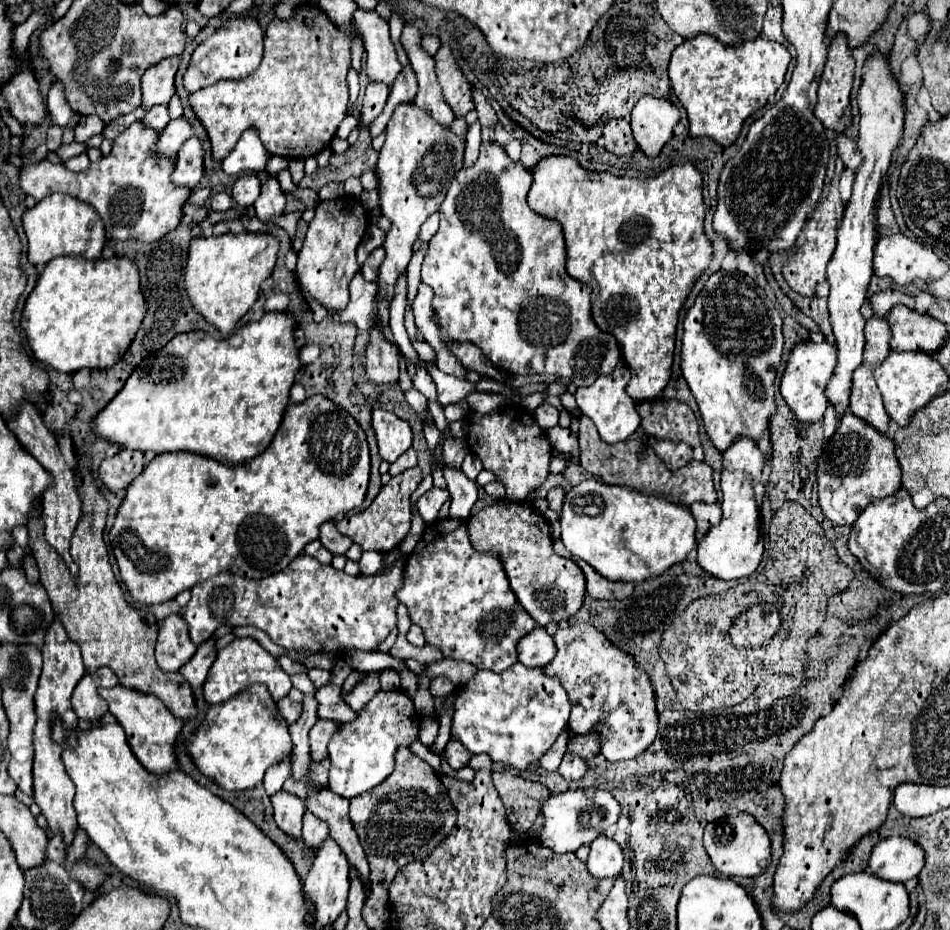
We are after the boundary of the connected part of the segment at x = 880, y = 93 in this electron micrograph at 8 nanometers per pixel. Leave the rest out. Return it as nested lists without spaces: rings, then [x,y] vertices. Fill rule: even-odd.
[[[870,57],[866,61],[866,77],[858,93],[858,105],[860,105],[860,137],[858,147],[864,157],[850,203],[844,211],[840,229],[838,229],[838,245],[832,261],[828,263],[828,283],[830,283],[830,297],[828,297],[828,309],[830,309],[830,325],[836,337],[836,349],[838,349],[838,363],[834,369],[834,375],[830,379],[830,385],[826,387],[826,397],[830,405],[836,409],[838,421],[844,417],[848,405],[850,405],[850,389],[852,389],[852,373],[862,365],[862,353],[864,353],[864,325],[866,319],[860,313],[860,307],[866,301],[866,289],[874,275],[872,271],[872,257],[874,257],[874,245],[878,233],[874,233],[874,217],[878,211],[878,195],[882,179],[890,167],[892,153],[898,147],[898,141],[904,133],[904,95],[900,93],[898,79],[890,73],[890,63],[884,57]]]

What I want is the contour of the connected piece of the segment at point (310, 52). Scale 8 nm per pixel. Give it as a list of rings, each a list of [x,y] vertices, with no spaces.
[[[302,3],[302,5],[298,5],[298,7],[294,9],[292,17],[286,19],[286,21],[280,19],[280,17],[274,17],[274,19],[270,21],[268,29],[266,29],[266,35],[264,35],[264,57],[262,57],[262,63],[260,63],[260,67],[258,67],[254,73],[250,73],[248,77],[238,79],[238,81],[218,81],[216,85],[210,85],[210,87],[200,89],[200,91],[196,91],[196,93],[190,95],[192,109],[194,109],[194,113],[198,115],[198,119],[202,121],[202,125],[204,125],[206,131],[208,131],[208,137],[210,137],[210,143],[212,143],[214,159],[222,161],[222,159],[224,159],[224,157],[234,149],[234,145],[238,143],[240,135],[242,135],[246,129],[256,129],[260,141],[264,143],[264,147],[266,147],[266,151],[268,151],[270,155],[280,155],[280,157],[286,157],[286,159],[306,159],[306,157],[318,155],[318,153],[324,149],[324,145],[328,147],[330,141],[332,141],[334,135],[336,135],[338,125],[340,125],[342,119],[346,117],[346,103],[348,103],[348,85],[346,85],[346,75],[348,75],[348,71],[350,71],[352,37],[354,37],[354,35],[358,35],[358,37],[362,39],[362,35],[360,35],[360,31],[358,31],[358,27],[354,25],[354,21],[350,23],[348,29],[340,29],[340,27],[336,27],[336,25],[330,21],[330,17],[328,17],[320,7],[316,7],[316,5],[312,5],[312,3]]]

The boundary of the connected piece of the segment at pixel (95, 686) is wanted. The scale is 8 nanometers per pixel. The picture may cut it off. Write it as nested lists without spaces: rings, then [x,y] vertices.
[[[108,667],[86,673],[72,693],[72,707],[76,715],[84,721],[98,721],[104,713],[108,713],[106,701],[98,695],[98,689],[114,687],[116,683],[118,683],[118,677]]]

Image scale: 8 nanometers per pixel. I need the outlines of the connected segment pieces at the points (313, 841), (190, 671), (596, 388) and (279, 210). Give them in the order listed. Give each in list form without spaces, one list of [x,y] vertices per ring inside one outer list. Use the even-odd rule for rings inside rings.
[[[306,811],[304,815],[304,827],[302,827],[302,837],[304,837],[304,843],[306,843],[306,851],[310,855],[316,855],[322,841],[330,835],[330,829],[328,829],[328,823],[324,823],[322,819],[314,817],[314,813]]]
[[[208,639],[202,645],[198,645],[198,651],[194,653],[194,657],[186,665],[182,665],[180,673],[186,677],[192,689],[202,687],[214,659],[216,659],[216,639]]]
[[[620,361],[610,375],[598,377],[594,381],[594,385],[590,385],[590,387],[578,387],[576,393],[574,393],[578,409],[582,411],[582,415],[592,419],[592,423],[596,425],[600,437],[606,443],[624,441],[624,439],[628,439],[640,427],[640,415],[636,413],[632,397],[626,393],[626,385],[628,385],[630,377],[632,377],[630,367],[624,361]]]
[[[270,177],[270,179],[262,185],[262,193],[260,193],[258,201],[254,203],[254,207],[256,207],[256,217],[258,217],[260,221],[270,221],[272,217],[284,213],[284,203],[286,203],[286,197],[284,197],[284,191],[280,189],[278,179]]]

